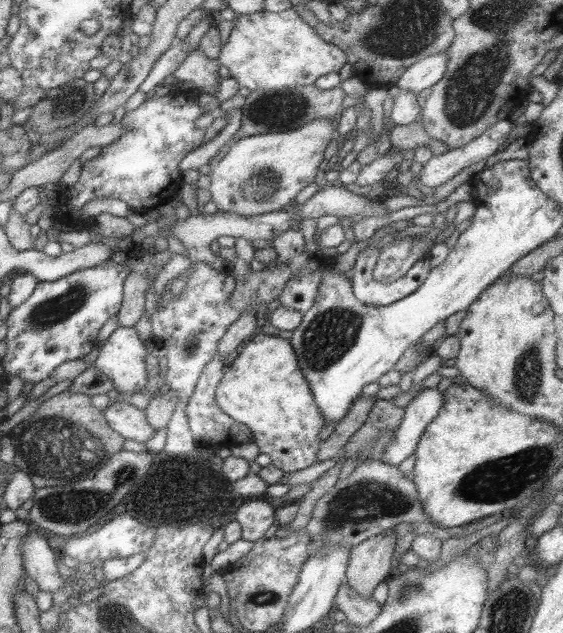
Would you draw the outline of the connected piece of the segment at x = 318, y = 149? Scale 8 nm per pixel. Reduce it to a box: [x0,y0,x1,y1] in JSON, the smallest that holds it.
[208,118,333,216]

